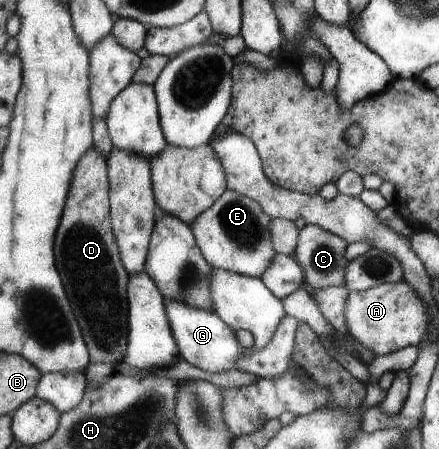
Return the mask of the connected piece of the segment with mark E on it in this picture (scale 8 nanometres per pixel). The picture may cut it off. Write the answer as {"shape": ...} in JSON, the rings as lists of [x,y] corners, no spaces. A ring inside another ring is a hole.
{"shape":[[[228,189],[190,226],[204,257],[214,269],[262,278],[279,255],[272,237],[272,223],[273,219],[264,212],[263,205],[258,200]]]}

